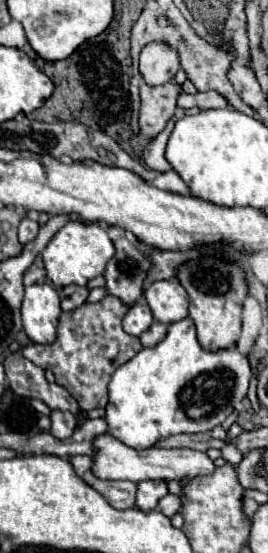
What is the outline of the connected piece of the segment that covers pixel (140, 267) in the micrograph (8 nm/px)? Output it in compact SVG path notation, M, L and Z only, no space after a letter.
M127 237L115 239L113 245L115 255L105 267L105 289L107 293L119 297L125 305L133 305L143 297L141 285L151 263Z

